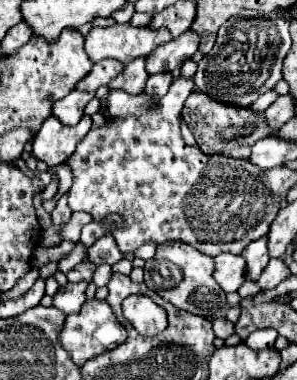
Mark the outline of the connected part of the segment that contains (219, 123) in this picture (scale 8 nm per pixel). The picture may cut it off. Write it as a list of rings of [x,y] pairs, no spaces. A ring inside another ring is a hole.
[[[193,92],[187,100],[185,100],[185,106],[183,106],[183,120],[187,122],[187,126],[191,128],[195,140],[197,140],[197,146],[205,152],[205,154],[225,154],[225,156],[235,156],[235,158],[249,158],[249,146],[261,138],[267,138],[267,136],[273,136],[273,132],[269,130],[263,114],[253,114],[251,110],[247,108],[235,108],[235,106],[227,106],[227,104],[221,104],[221,102],[215,102],[211,98],[207,98],[205,94],[199,94],[199,92]],[[253,124],[255,130],[251,136],[245,136],[245,138],[237,138],[237,140],[229,140],[229,142],[223,142],[219,138],[219,132],[223,132],[225,128],[243,128],[243,126],[249,126]]]

